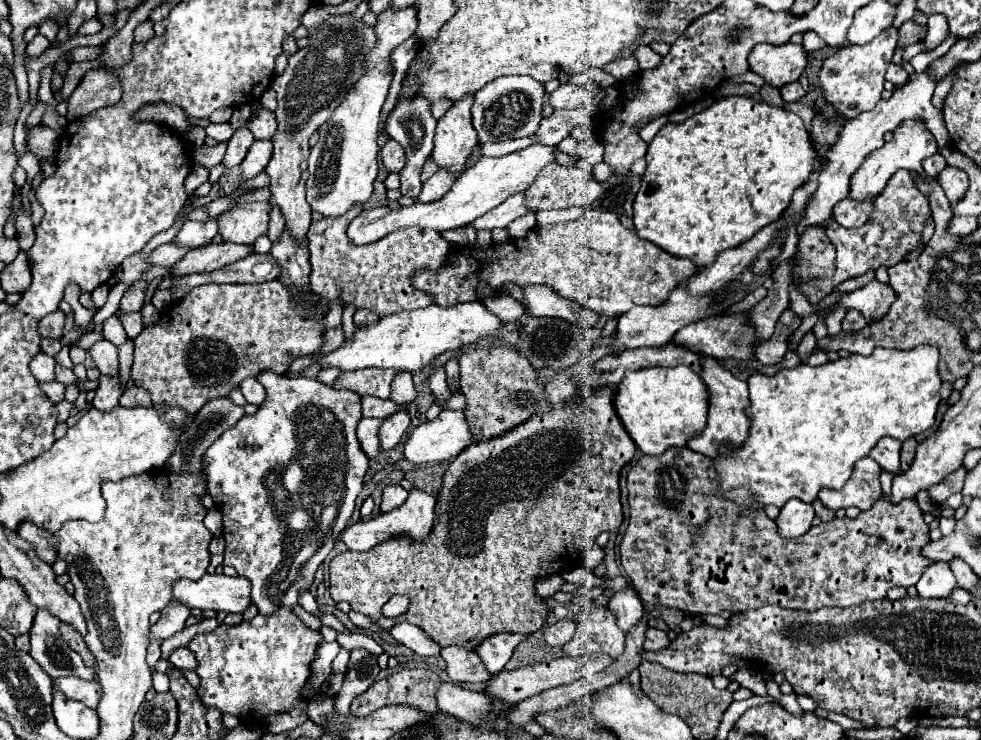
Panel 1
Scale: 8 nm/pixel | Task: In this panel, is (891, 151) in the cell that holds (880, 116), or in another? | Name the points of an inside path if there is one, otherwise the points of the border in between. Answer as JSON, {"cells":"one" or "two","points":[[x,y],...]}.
{"cells":"two","points":[[849,195],[849,187],[851,186],[854,172],[862,165],[866,156],[884,146],[885,142]]}

